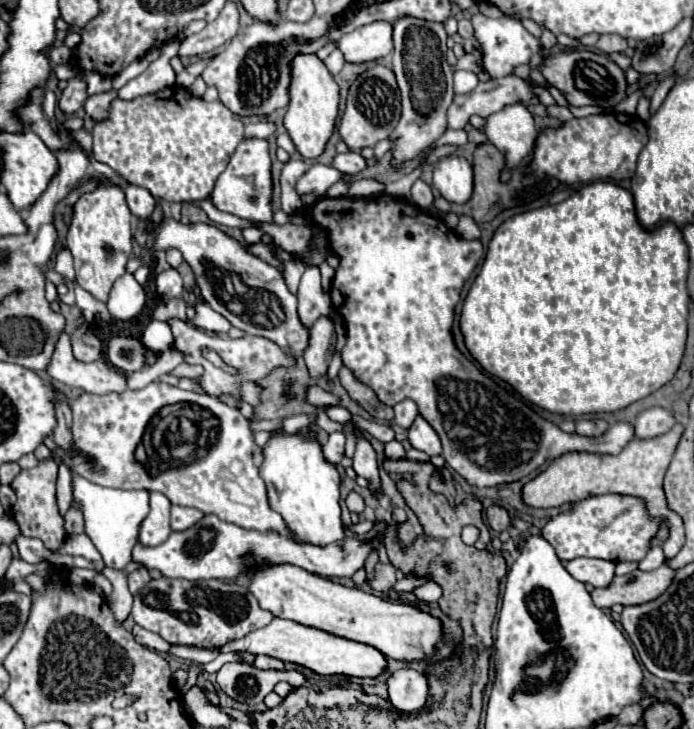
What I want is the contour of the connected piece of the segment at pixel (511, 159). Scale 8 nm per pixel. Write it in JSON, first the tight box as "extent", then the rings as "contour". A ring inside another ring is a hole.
{"extent":[482,104,536,178],"contour":[[[510,104],[498,114],[488,116],[482,132],[506,158],[506,174],[502,174],[502,178],[510,178],[520,162],[530,154],[536,138],[534,118],[522,104]]]}

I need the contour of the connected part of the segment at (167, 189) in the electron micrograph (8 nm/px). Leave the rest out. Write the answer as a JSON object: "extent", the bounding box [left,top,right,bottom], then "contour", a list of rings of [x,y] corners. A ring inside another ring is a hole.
{"extent":[92,88,244,202],"contour":[[[166,88],[160,94],[148,94],[130,102],[114,100],[110,118],[96,122],[92,136],[96,160],[106,162],[130,184],[150,190],[156,198],[170,202],[192,202],[210,196],[216,178],[226,168],[236,146],[242,142],[244,124],[226,106],[222,106],[220,100],[204,102],[200,98],[190,98],[188,92],[184,96],[182,88]]]}

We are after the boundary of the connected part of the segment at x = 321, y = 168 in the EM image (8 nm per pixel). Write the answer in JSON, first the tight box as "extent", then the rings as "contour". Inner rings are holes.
{"extent":[296,164,342,196],"contour":[[[312,164],[310,170],[296,182],[296,192],[298,196],[304,196],[304,194],[324,196],[328,188],[338,180],[342,180],[342,172],[334,170],[332,166]]]}

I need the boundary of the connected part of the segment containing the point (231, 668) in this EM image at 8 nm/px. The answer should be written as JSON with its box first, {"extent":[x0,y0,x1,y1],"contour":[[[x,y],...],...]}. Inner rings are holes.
{"extent":[216,662,306,706],"contour":[[[244,662],[224,664],[216,674],[218,686],[236,702],[256,706],[264,700],[274,686],[284,680],[298,688],[306,682],[304,674],[298,670],[258,670]]]}

